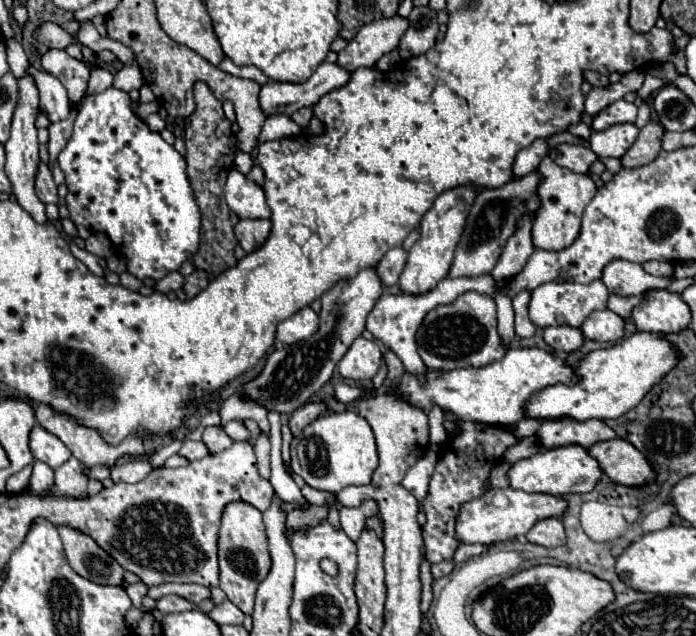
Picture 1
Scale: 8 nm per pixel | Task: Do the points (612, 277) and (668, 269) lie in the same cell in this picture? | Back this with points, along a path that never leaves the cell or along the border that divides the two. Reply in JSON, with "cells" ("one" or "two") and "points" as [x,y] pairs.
{"cells":"two","points":[[642,265],[644,267],[644,270],[646,270],[648,274],[652,274],[652,276],[664,277],[665,279],[673,279]]}

